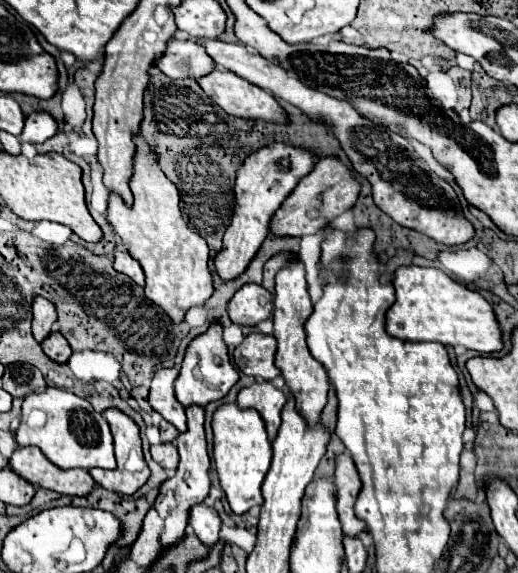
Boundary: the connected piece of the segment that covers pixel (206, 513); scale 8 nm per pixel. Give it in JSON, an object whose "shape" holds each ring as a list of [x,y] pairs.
{"shape":[[[193,506],[191,510],[191,528],[199,536],[205,546],[213,546],[219,540],[221,532],[221,518],[215,508],[211,506]]]}

